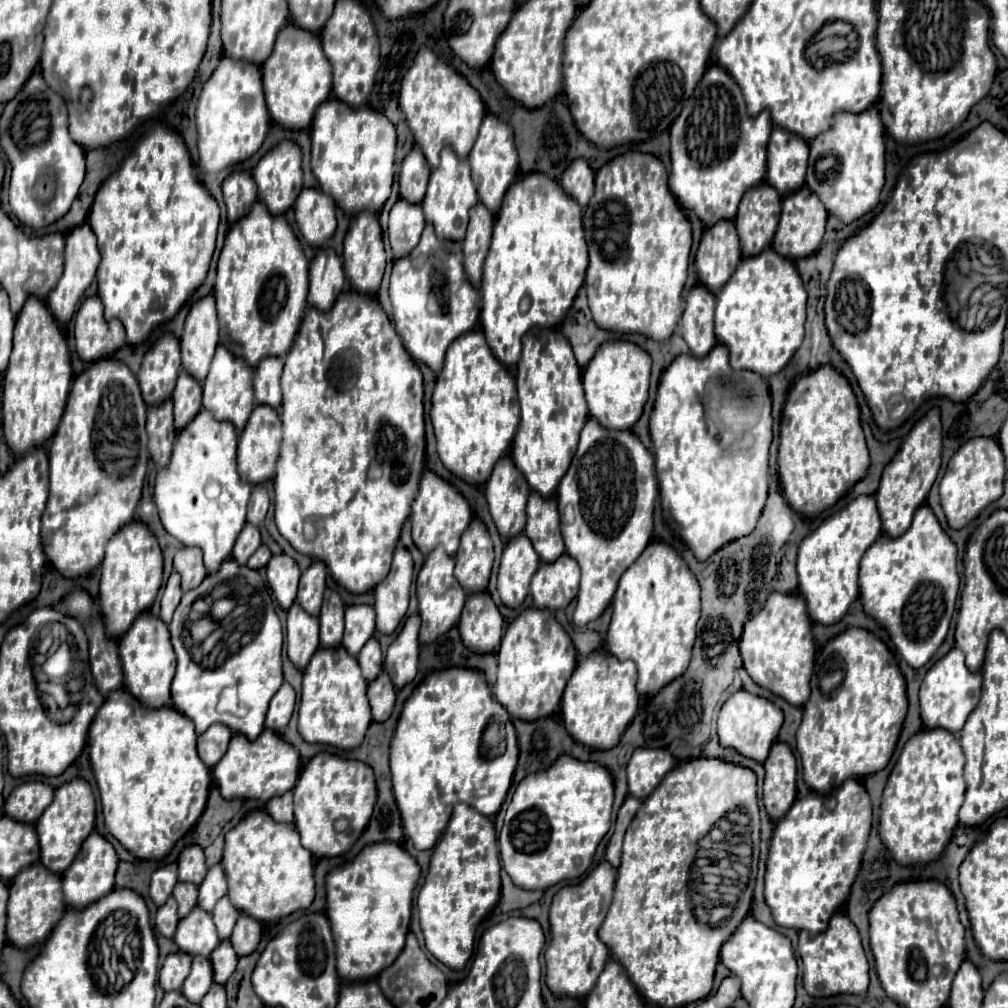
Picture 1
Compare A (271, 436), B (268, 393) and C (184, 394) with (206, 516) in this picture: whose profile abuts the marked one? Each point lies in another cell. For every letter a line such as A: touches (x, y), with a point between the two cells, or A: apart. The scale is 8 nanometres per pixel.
A: touches (237, 464)
B: apart
C: touches (190, 422)

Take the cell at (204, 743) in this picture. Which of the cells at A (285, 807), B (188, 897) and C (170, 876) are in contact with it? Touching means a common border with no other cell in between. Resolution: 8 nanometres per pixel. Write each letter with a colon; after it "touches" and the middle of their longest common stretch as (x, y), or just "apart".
A: apart
B: apart
C: apart

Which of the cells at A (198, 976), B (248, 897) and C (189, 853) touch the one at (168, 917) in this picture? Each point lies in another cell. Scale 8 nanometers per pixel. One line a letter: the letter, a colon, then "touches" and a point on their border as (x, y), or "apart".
A: apart
B: apart
C: apart

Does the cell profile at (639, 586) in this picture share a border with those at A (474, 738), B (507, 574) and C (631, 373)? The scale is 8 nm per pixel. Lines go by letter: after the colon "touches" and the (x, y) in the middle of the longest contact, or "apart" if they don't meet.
A: apart
B: apart
C: apart

